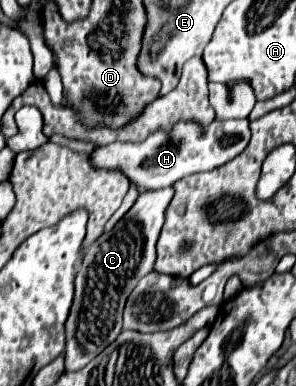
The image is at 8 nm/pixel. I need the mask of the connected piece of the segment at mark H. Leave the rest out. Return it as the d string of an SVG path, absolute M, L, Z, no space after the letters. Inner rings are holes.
M248 118L228 122L214 120L208 128L200 128L196 122L178 122L172 132L166 134L158 130L140 144L114 142L108 146L100 146L90 154L90 164L98 170L122 172L136 186L146 186L150 190L166 188L184 176L212 170L238 156L248 144L248 124Z

